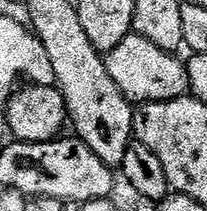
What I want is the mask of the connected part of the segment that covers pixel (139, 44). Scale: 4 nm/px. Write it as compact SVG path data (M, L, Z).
M132 32L119 43L119 47L112 49L105 57L105 66L115 79L115 87L123 91L123 95L131 103L144 103L146 101L174 101L177 97L186 96L189 80L185 70L186 62L176 53L168 53L155 43L143 39Z

